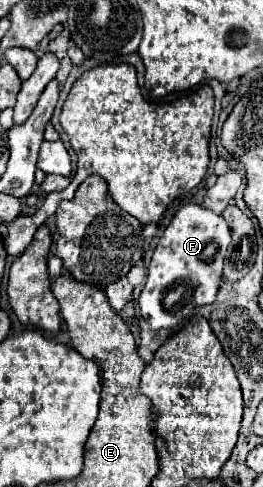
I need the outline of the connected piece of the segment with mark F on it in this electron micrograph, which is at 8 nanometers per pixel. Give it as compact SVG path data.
M194 203L180 207L154 249L148 281L138 299L142 317L154 331L178 329L184 321L188 321L194 307L214 301L222 283L222 267L228 243L230 227L222 215L216 215L214 211Z

